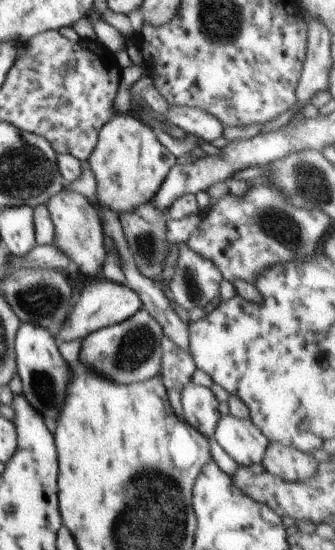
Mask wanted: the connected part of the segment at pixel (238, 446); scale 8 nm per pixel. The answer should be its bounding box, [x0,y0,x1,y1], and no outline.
[213,415,268,467]

